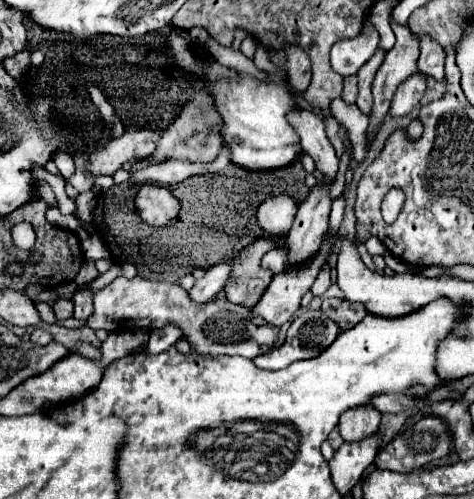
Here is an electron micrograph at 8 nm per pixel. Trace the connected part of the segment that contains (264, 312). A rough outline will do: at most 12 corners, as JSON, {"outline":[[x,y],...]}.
{"outline":[[328,237],[314,263],[274,275],[252,313],[274,327],[300,309],[330,253]]}

